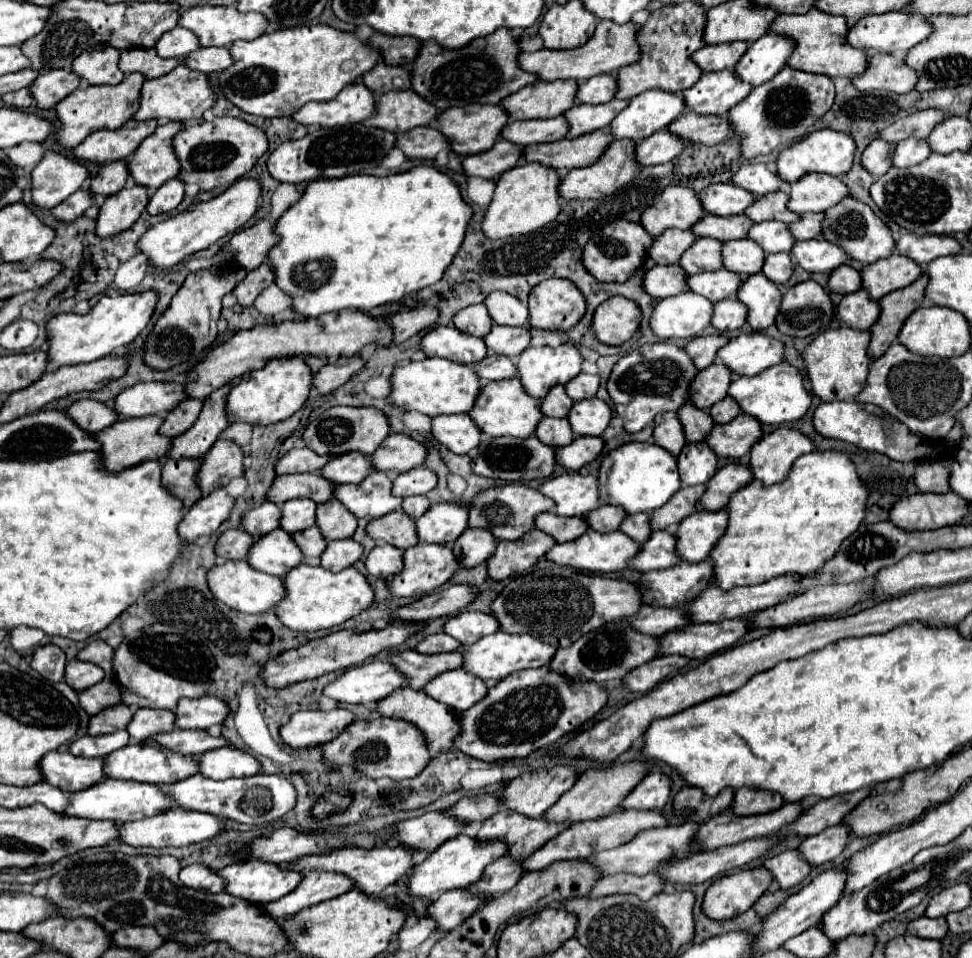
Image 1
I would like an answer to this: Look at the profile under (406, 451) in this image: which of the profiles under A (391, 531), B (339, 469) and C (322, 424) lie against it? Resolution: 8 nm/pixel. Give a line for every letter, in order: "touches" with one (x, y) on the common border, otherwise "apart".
A: apart
B: touches (372, 462)
C: touches (381, 443)

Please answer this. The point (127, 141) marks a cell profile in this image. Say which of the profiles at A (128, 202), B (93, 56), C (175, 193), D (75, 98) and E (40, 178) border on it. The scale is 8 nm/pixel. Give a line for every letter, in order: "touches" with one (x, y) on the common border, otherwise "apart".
A: apart
B: apart
C: apart
D: touches (101, 129)
E: touches (76, 159)

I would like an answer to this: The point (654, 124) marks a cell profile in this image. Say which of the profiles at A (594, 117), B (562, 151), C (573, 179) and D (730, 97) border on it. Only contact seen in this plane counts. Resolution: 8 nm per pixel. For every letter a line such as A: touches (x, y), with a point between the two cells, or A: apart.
A: touches (618, 113)
B: touches (610, 134)
C: touches (626, 139)
D: touches (683, 101)

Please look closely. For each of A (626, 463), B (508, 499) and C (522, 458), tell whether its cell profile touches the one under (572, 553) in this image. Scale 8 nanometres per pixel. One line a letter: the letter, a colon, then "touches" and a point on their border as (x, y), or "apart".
A: apart
B: apart
C: apart

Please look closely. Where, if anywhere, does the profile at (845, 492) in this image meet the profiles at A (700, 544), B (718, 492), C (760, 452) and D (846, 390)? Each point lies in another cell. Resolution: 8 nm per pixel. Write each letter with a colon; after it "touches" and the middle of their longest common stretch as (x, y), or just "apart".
A: touches (722, 534)
B: touches (737, 491)
C: touches (788, 472)
D: apart

